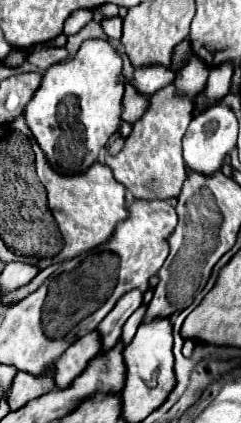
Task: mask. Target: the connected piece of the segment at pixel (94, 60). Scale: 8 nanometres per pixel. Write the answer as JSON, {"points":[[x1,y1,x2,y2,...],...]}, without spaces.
{"points":[[87,40,71,60,59,62,45,72,23,118,51,168,65,176,81,174,97,162,101,148,121,126,121,98,121,56,105,40]]}

